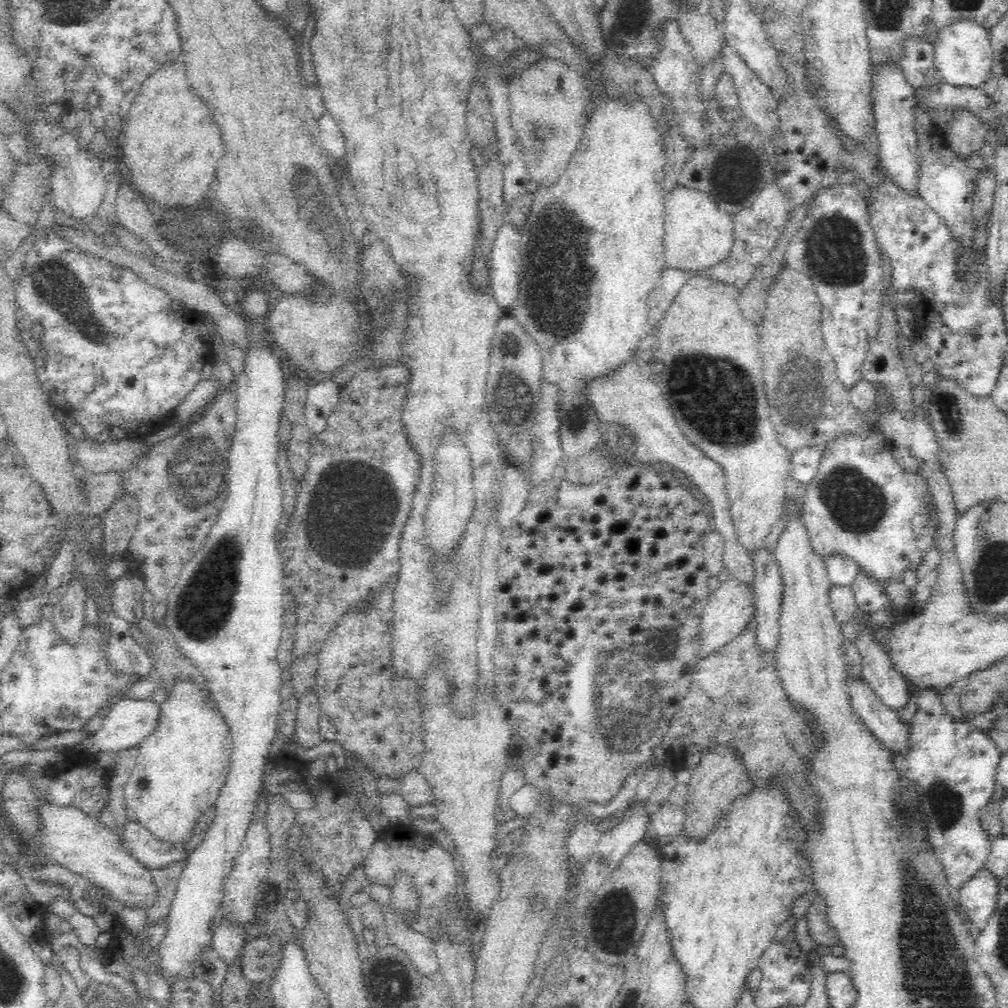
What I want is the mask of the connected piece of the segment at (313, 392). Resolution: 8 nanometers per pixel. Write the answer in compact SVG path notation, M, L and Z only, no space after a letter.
M330 380L309 384L304 390L304 424L313 435L324 430L326 417L339 400L338 385Z

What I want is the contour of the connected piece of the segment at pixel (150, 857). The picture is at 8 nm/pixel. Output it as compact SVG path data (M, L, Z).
M128 820L123 846L145 867L161 869L172 864L186 864L192 848L184 841L164 840L150 832L142 823Z

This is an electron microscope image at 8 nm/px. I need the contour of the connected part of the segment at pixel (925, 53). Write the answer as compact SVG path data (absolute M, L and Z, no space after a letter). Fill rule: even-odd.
M925 39L908 43L904 47L901 73L904 81L915 91L930 89L934 83L942 82L935 63L932 45Z

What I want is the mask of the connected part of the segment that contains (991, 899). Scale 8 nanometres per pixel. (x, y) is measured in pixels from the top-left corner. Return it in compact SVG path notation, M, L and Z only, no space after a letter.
M986 868L981 874L956 891L956 899L964 911L966 922L975 933L980 932L995 911L999 884L993 881Z

